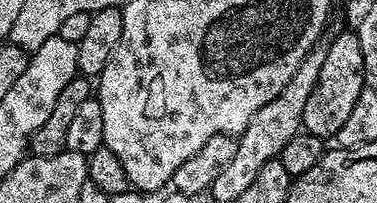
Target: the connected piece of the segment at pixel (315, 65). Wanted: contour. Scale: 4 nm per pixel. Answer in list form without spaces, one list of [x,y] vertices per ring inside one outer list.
[[[320,42],[313,45],[309,54],[305,54],[301,66],[297,66],[297,74],[293,74],[293,78],[289,78],[289,82],[283,87],[281,94],[277,94],[277,98],[273,98],[271,102],[261,106],[261,110],[257,110],[257,114],[253,114],[253,118],[249,118],[249,126],[238,137],[237,155],[241,156],[241,172],[257,174],[257,170],[261,170],[261,166],[265,166],[265,162],[278,157],[279,151],[283,149],[285,142],[289,142],[289,138],[293,138],[301,131],[305,102],[309,102],[309,94],[313,94],[313,86],[317,86],[317,74],[321,74],[321,66],[325,62],[326,53],[326,43]]]

